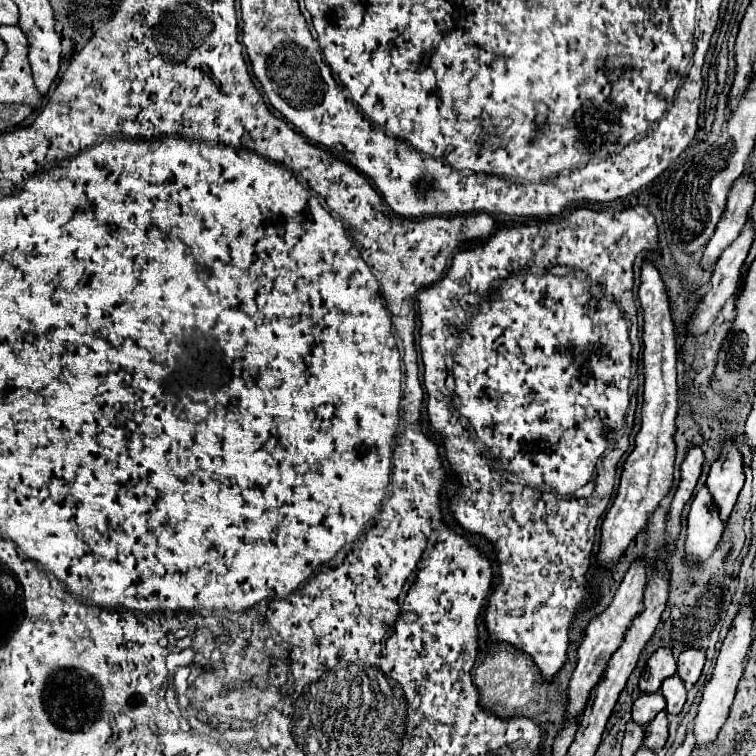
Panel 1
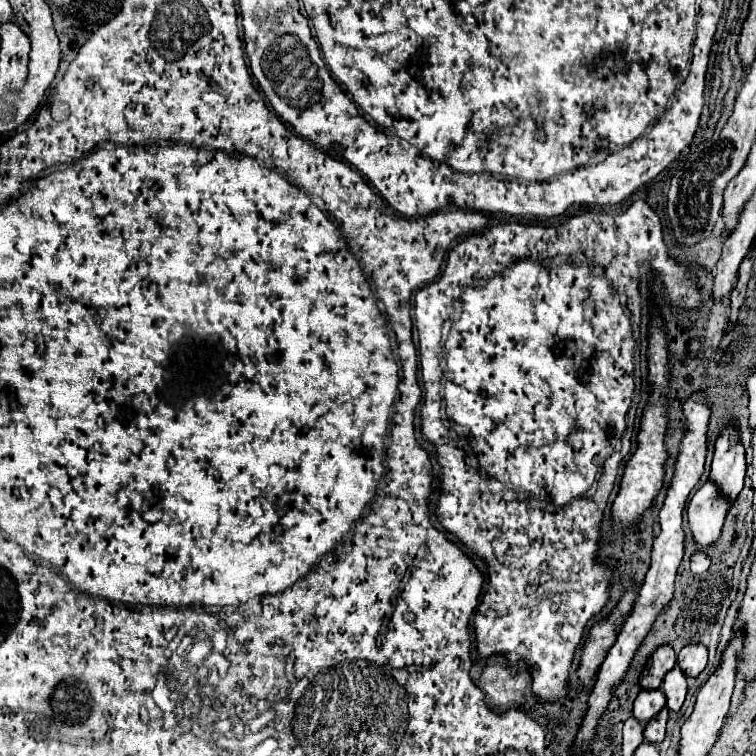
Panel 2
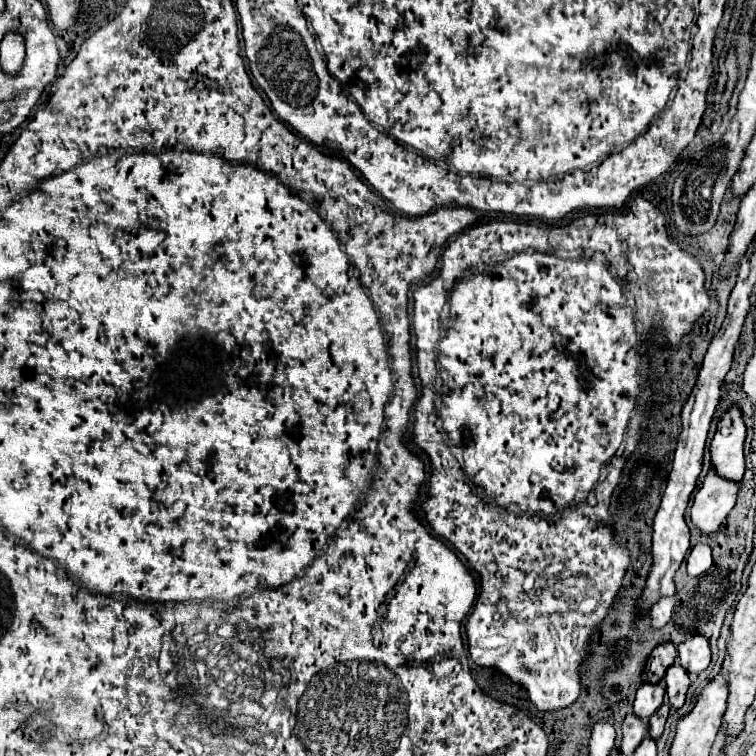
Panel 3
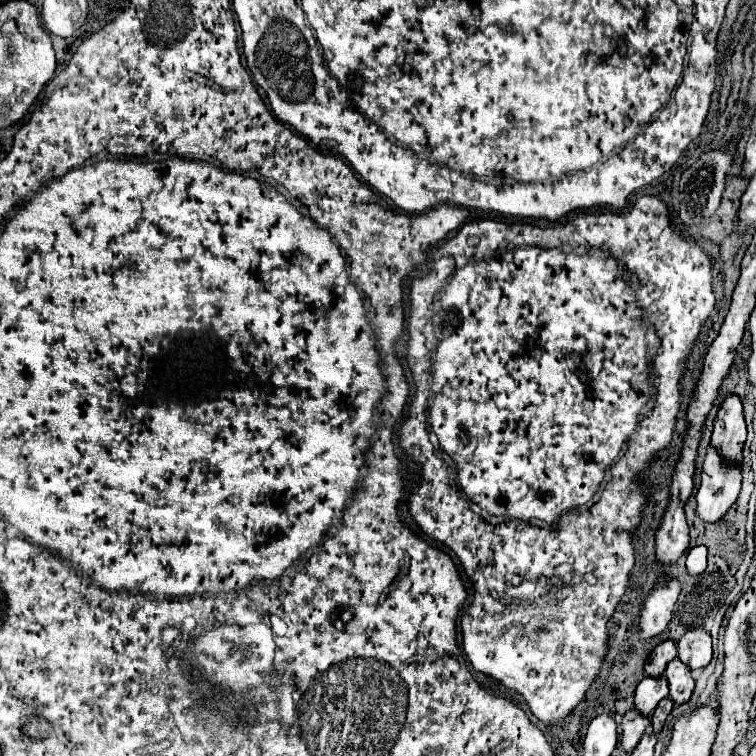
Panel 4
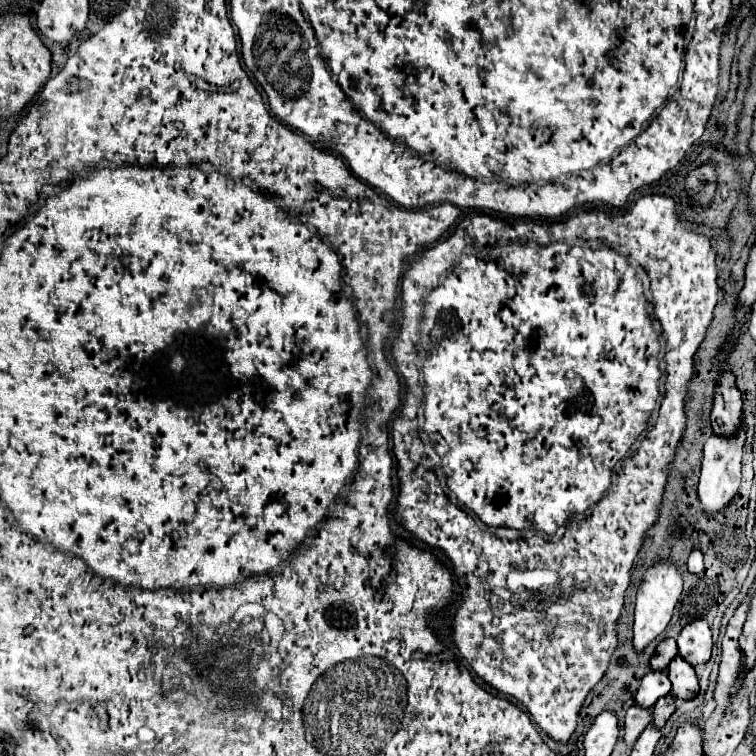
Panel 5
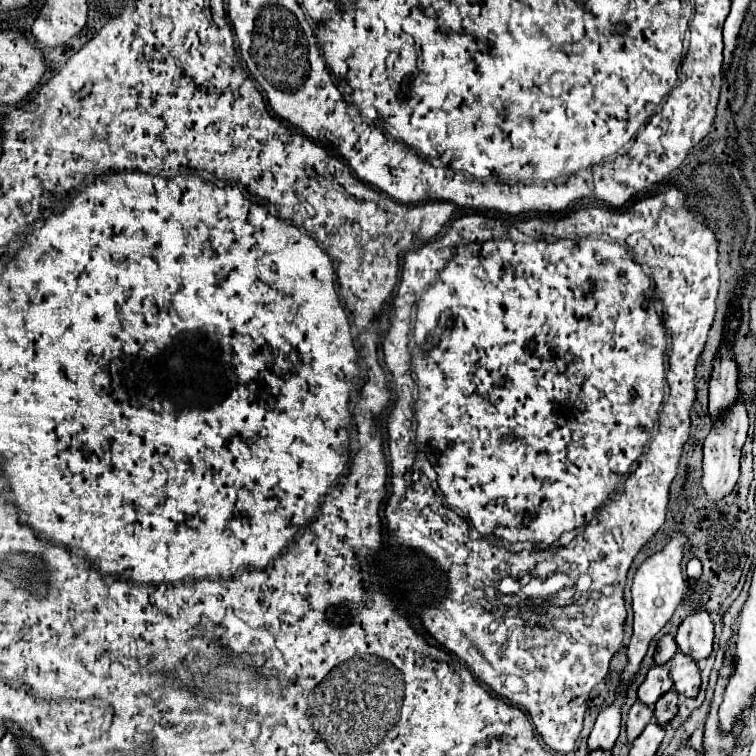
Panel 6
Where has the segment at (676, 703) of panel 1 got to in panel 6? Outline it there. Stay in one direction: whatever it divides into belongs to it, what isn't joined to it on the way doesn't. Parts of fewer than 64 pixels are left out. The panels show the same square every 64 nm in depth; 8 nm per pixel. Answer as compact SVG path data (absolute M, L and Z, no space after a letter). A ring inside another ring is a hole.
M678 652L670 660L670 676L674 680L674 688L676 688L678 694L682 694L686 698L696 698L698 696L700 670L698 670L694 660L690 660L688 656Z

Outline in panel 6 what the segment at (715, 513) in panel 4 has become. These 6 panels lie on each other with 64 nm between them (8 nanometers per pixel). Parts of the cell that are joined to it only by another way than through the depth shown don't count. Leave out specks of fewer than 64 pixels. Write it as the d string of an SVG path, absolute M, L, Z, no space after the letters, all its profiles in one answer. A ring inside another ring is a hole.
M738 400L730 410L728 416L724 416L722 420L718 420L712 426L712 432L706 436L704 440L704 474L702 474L702 488L704 494L712 500L712 502L720 502L722 498L726 498L740 476L740 450L746 442L746 432L748 432L748 416L746 416L746 408L744 402Z

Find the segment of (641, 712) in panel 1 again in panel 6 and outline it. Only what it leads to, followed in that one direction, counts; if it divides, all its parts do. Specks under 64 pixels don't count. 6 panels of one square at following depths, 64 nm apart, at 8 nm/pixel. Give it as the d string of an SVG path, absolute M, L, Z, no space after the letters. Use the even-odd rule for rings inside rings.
M652 666L646 674L646 680L638 688L638 700L642 704L652 706L670 688L672 688L672 678L668 674L668 668L666 666Z

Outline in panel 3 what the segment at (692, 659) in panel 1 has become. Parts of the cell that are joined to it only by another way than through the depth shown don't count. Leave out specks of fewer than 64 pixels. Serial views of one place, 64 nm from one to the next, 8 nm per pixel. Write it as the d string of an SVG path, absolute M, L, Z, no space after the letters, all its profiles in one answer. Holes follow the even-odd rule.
M692 636L678 646L678 662L688 674L700 674L710 664L710 646L704 636Z

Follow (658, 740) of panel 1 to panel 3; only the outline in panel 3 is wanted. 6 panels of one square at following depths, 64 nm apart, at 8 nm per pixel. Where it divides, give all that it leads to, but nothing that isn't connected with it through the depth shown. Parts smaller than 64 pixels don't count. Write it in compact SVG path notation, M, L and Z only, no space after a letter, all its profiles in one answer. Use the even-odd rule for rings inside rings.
M664 702L664 704L652 714L652 718L650 718L650 728L648 728L650 738L658 740L658 738L662 736L662 732L664 732L664 724L666 724L666 718L668 718L668 710L670 710L670 704Z

